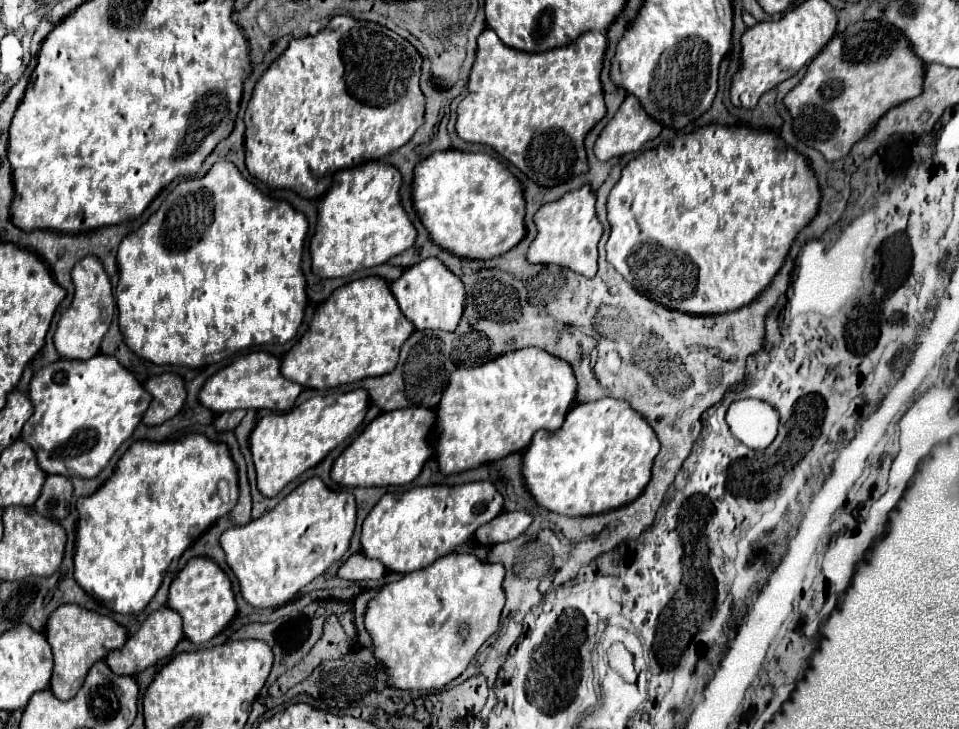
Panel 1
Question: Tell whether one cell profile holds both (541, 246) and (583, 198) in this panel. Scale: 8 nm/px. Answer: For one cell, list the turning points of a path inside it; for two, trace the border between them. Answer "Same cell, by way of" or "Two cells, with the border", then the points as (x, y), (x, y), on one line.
Same cell, by way of (563, 240), (577, 217), (586, 209)

